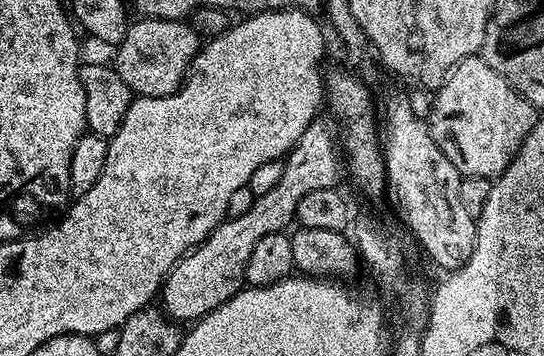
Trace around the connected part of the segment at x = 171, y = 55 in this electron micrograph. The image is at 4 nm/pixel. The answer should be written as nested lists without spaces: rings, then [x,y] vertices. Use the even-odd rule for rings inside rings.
[[[137,19],[130,24],[120,45],[116,46],[115,68],[133,94],[166,97],[181,88],[202,44],[202,38],[197,36],[192,24],[185,21]]]

